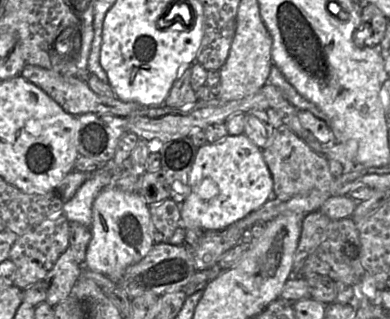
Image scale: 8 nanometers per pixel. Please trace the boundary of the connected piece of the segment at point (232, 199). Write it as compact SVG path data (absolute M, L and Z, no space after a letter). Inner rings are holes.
M227 135L197 150L189 174L189 195L180 204L179 227L220 231L261 208L273 197L273 179L262 149L246 135Z

